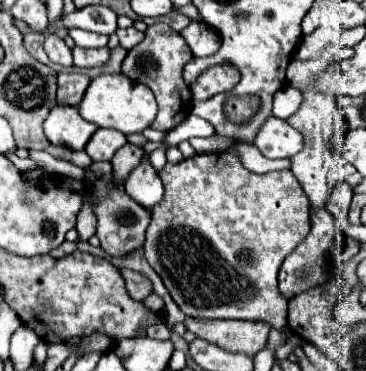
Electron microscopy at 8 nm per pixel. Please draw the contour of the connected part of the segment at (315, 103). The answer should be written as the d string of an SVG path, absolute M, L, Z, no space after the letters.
M307 91L303 95L303 103L301 103L299 111L295 115L291 115L287 121L295 129L301 129L301 133L305 137L305 149L301 153L297 153L297 157L291 159L291 171L299 179L303 191L307 193L311 207L325 209L327 201L331 199L333 189L335 189L335 187L329 187L327 183L333 183L333 177L337 175L335 171L339 171L345 165L345 161L341 161L341 157L337 157L337 153L329 153L329 145L333 145L333 141L341 141L341 133L345 133L345 129L347 129L347 121L339 109L339 101L335 95L329 95L329 93Z

